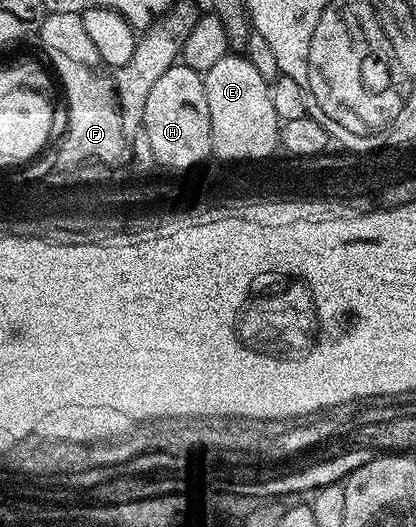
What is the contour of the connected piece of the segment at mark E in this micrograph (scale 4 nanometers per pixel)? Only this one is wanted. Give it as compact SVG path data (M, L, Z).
M229 55L218 59L218 63L214 63L214 67L210 67L207 73L203 74L204 86L206 87L206 103L210 107L210 127L212 128L212 152L218 158L221 157L221 162L224 163L251 163L263 162L265 159L271 158L272 152L277 152L280 143L280 126L282 122L278 119L278 115L274 115L274 103L270 103L270 95L268 94L270 85L269 82L262 75L258 75L258 67L254 67L254 63L248 61L247 56Z

